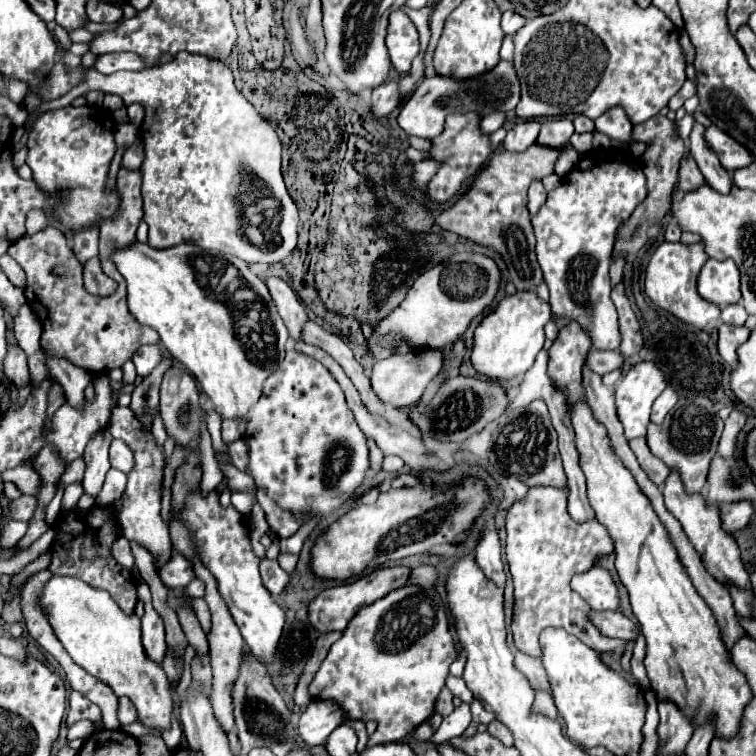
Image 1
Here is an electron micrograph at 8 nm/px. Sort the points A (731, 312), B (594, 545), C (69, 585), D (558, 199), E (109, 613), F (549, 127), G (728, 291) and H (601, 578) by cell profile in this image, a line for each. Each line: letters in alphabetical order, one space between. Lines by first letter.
A
B
C E
D
F
G
H

